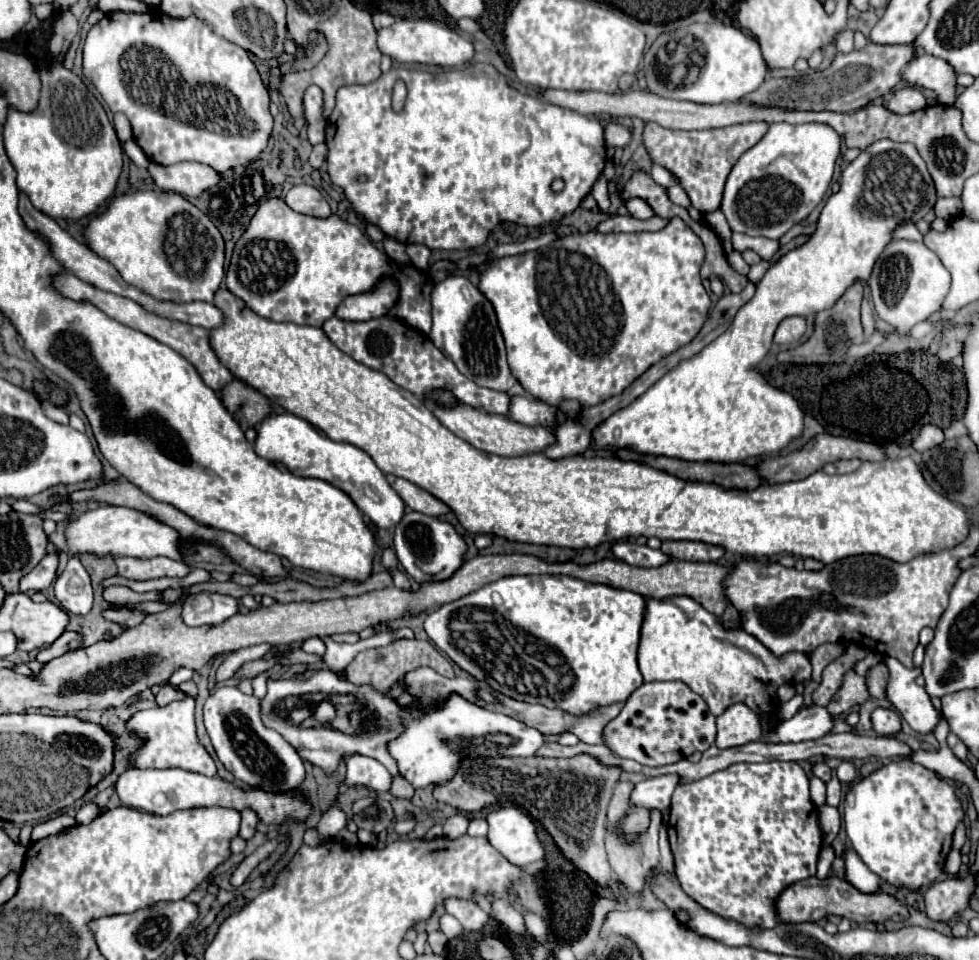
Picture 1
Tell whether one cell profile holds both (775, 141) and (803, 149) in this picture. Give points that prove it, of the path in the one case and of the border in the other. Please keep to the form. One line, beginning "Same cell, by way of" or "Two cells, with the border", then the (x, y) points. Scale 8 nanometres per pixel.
Same cell, by way of (793, 146)

